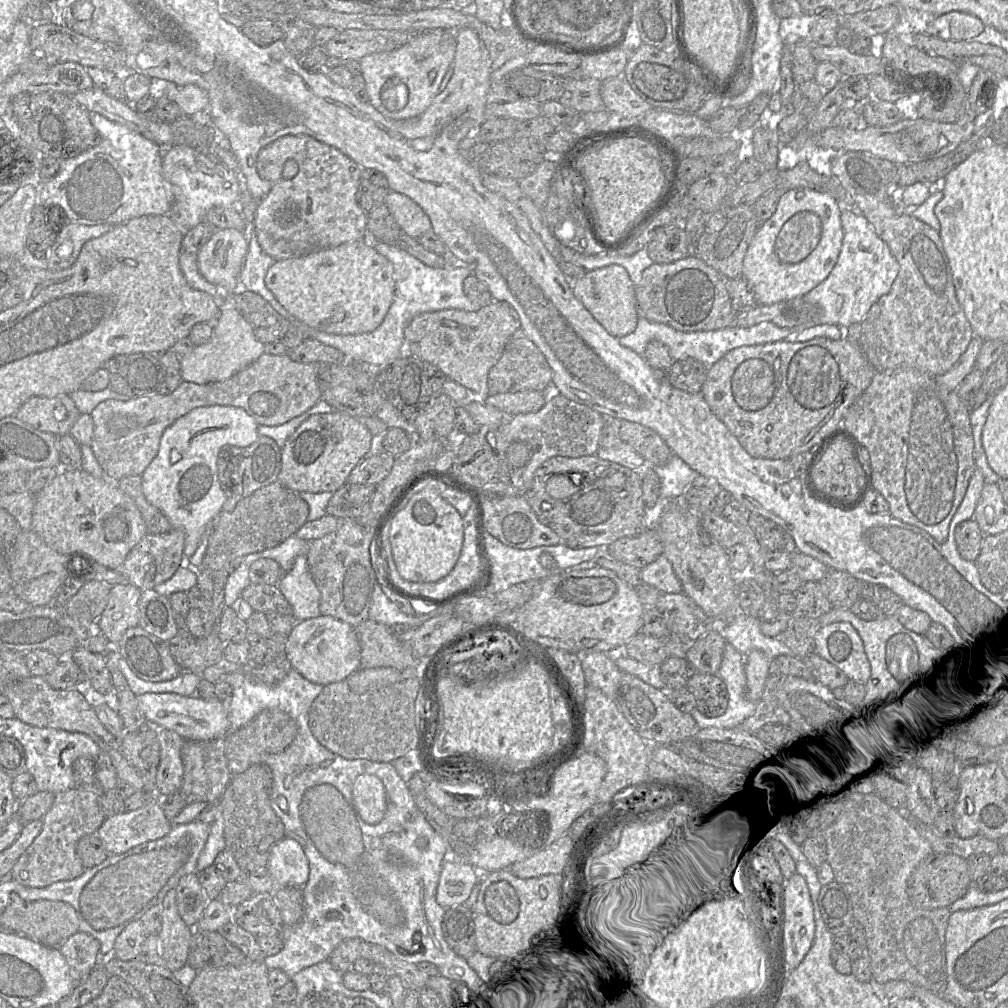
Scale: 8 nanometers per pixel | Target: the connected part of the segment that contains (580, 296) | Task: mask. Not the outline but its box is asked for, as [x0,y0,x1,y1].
[572,265,639,338]

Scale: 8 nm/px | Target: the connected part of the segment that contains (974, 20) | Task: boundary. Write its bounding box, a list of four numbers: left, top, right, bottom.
[926,11,985,41]

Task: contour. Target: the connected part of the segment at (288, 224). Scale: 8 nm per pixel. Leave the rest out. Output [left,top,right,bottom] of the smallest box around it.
[254,135,368,261]

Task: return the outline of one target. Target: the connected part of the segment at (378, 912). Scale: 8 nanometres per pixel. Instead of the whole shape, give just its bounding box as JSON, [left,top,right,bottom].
[220,668,498,992]

